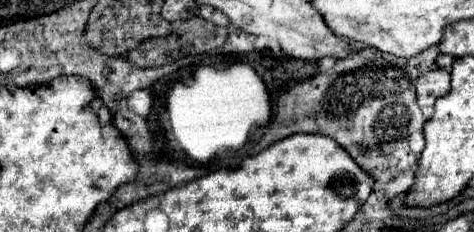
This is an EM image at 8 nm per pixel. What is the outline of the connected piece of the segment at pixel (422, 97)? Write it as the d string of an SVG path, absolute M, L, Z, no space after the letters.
M433 69L429 73L423 73L417 83L417 101L419 107L435 105L435 101L449 93L449 71L445 69Z

